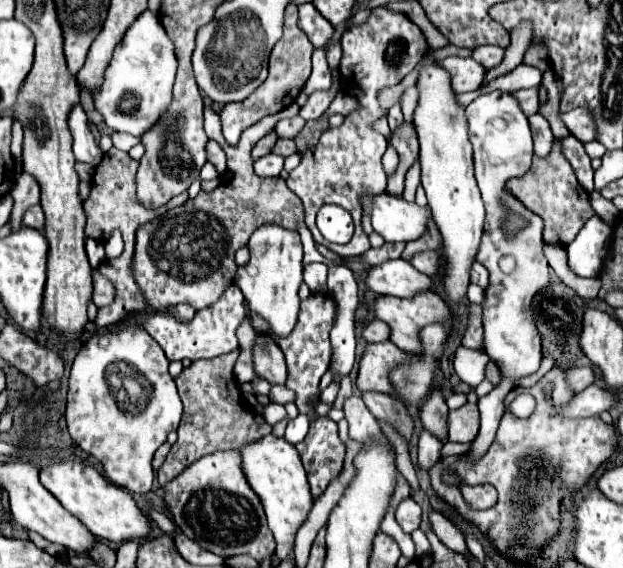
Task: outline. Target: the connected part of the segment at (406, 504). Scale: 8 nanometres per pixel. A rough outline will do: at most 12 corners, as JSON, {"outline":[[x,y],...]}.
{"outline":[[412,497],[396,509],[396,521],[406,533],[422,521],[420,505]]}

